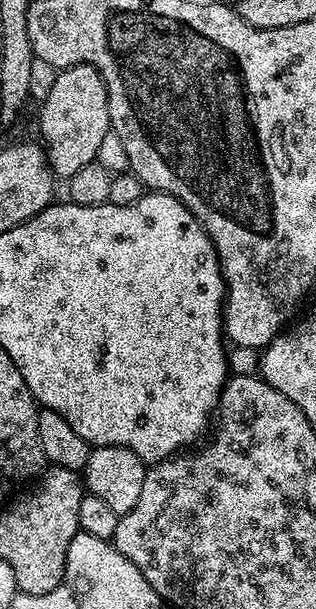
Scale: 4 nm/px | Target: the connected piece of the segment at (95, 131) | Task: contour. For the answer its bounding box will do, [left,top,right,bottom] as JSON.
[39,63,111,181]

